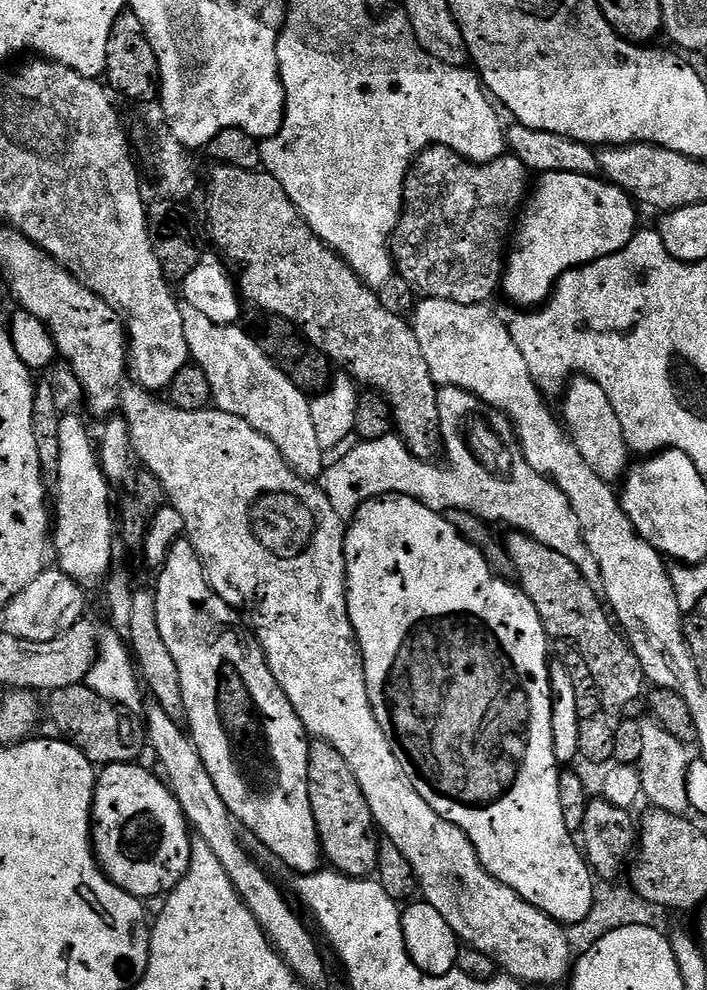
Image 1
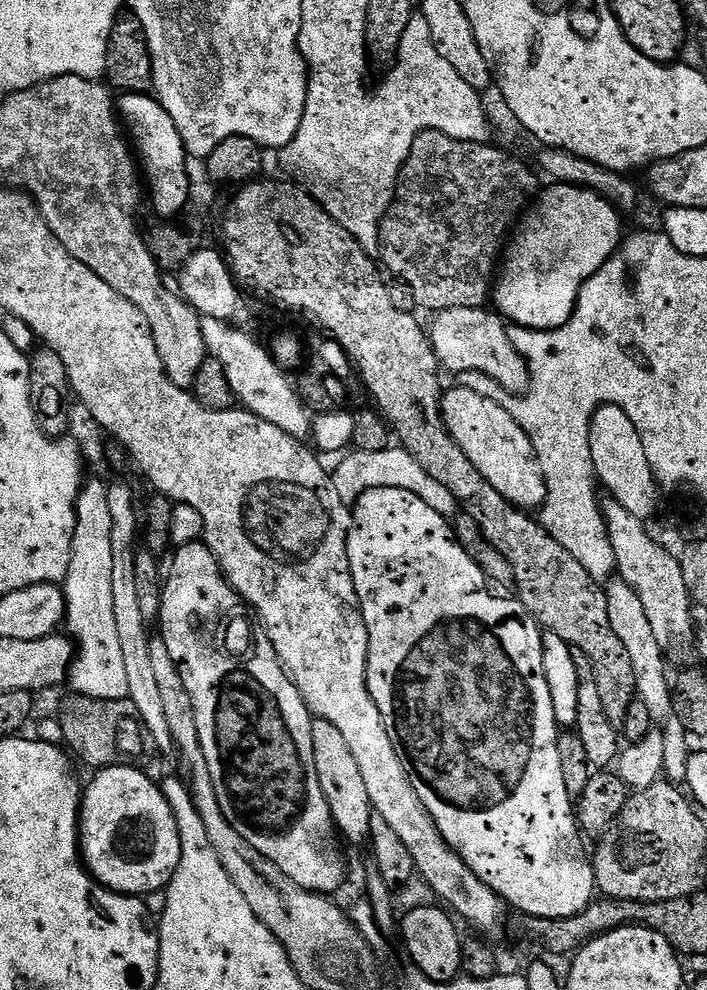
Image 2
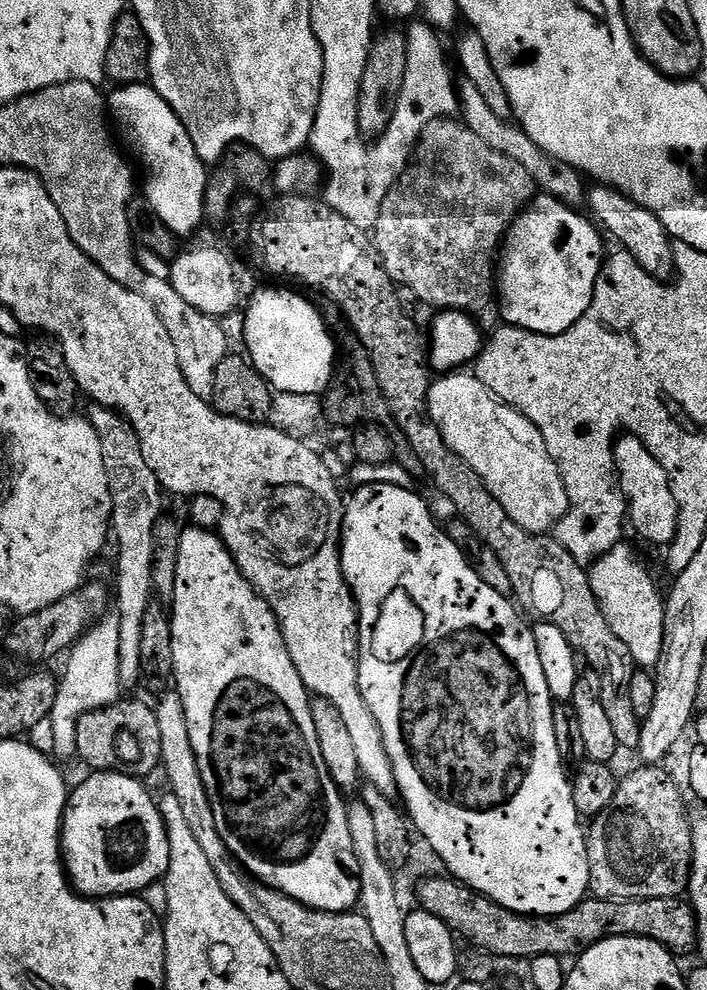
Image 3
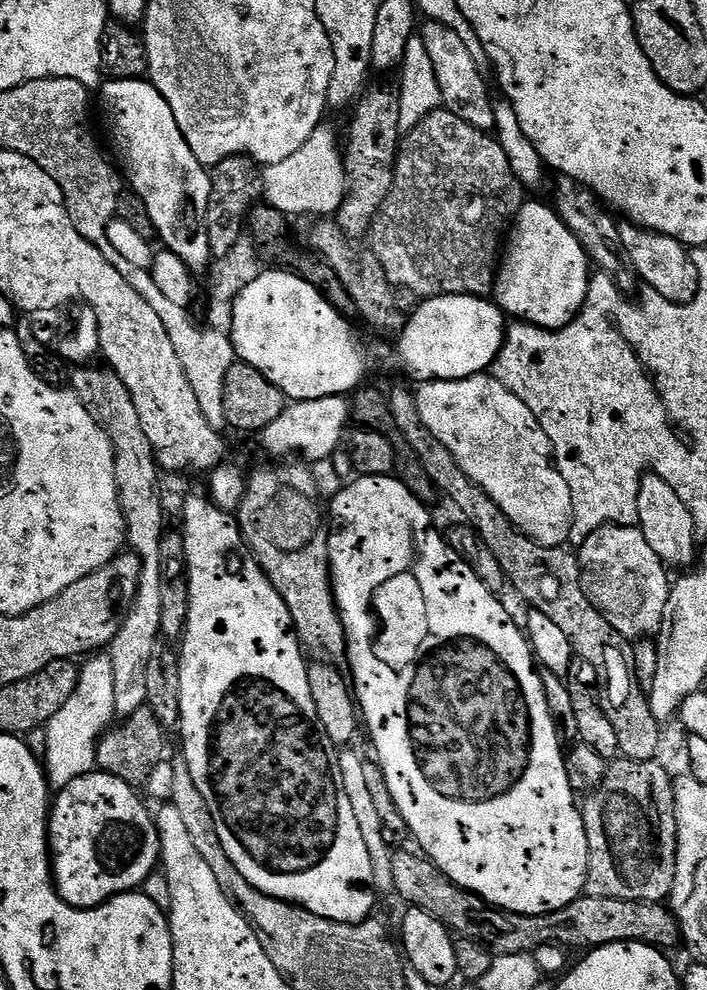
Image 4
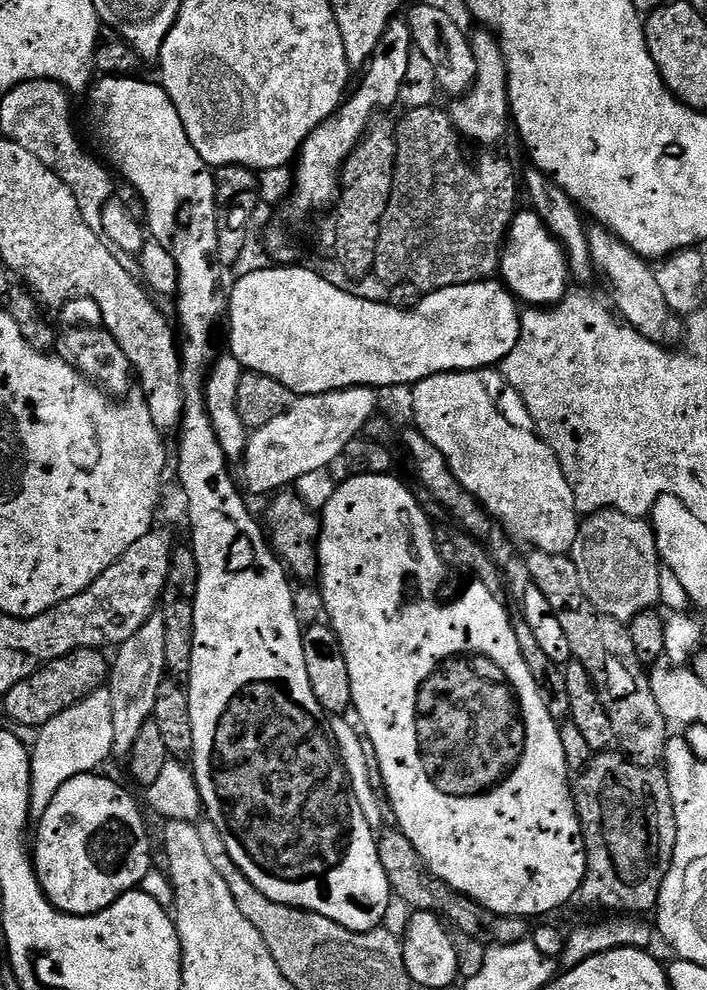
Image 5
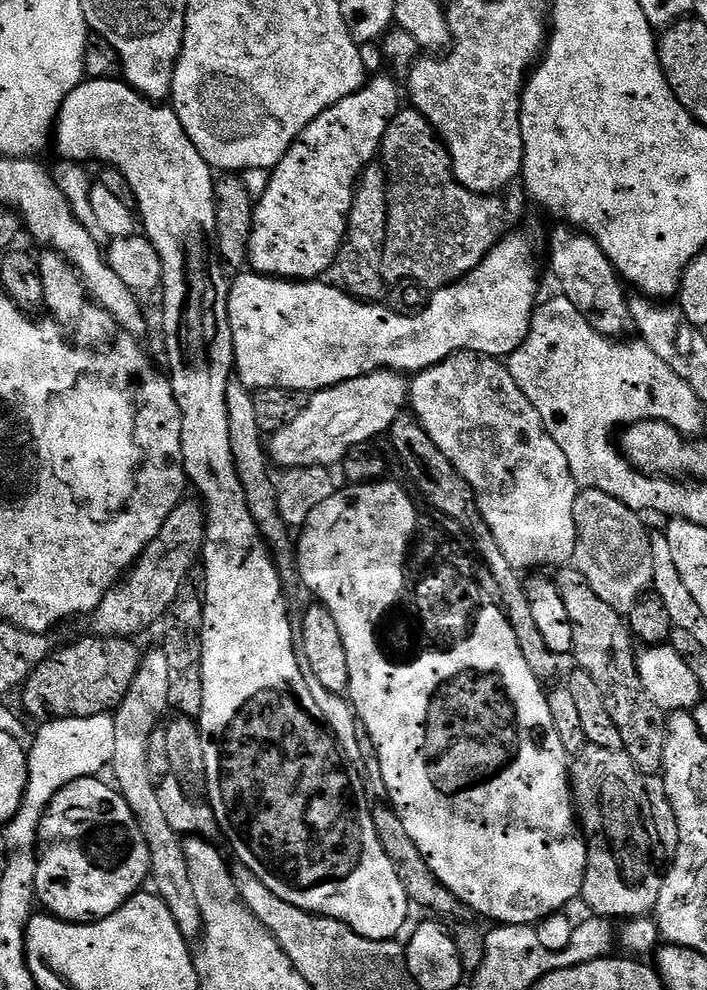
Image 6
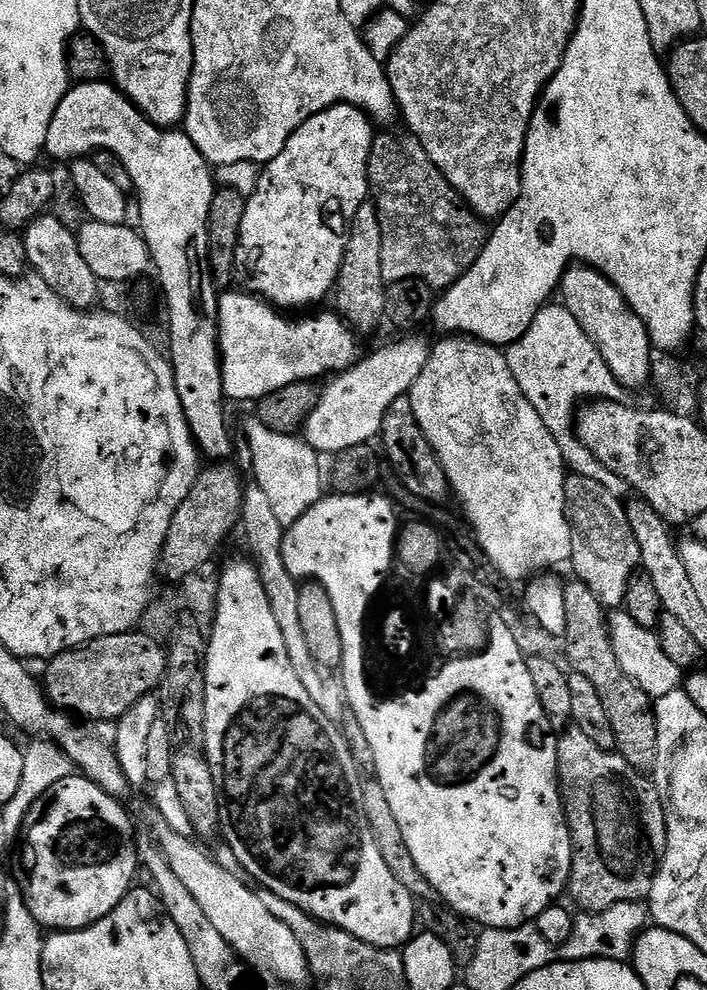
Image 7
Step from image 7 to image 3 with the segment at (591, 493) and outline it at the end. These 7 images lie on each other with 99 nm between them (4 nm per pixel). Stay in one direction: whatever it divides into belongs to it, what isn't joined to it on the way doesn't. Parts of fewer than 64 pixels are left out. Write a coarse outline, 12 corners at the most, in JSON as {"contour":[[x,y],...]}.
{"contour":[[627,542],[588,572],[633,665],[664,645],[665,597]]}

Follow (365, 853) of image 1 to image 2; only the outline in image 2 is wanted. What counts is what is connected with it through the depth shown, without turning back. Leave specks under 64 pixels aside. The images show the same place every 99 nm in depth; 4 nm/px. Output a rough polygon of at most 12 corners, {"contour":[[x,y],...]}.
{"contour":[[313,719],[314,770],[337,833],[367,845],[372,803],[346,737]]}

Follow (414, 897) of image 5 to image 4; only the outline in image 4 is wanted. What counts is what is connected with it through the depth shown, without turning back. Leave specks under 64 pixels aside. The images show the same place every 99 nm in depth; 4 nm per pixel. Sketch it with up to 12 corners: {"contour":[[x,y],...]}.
{"contour":[[392,853],[392,887],[493,957],[559,944],[679,949],[667,903],[581,894],[531,916]]}

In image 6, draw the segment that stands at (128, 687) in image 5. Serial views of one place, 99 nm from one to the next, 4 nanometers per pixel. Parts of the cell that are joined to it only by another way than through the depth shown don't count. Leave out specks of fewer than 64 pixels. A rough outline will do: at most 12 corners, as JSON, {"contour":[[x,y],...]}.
{"contour":[[145,651],[114,710],[116,791],[146,840],[150,884],[184,939],[202,918],[182,836],[148,769],[170,698],[166,654]]}

